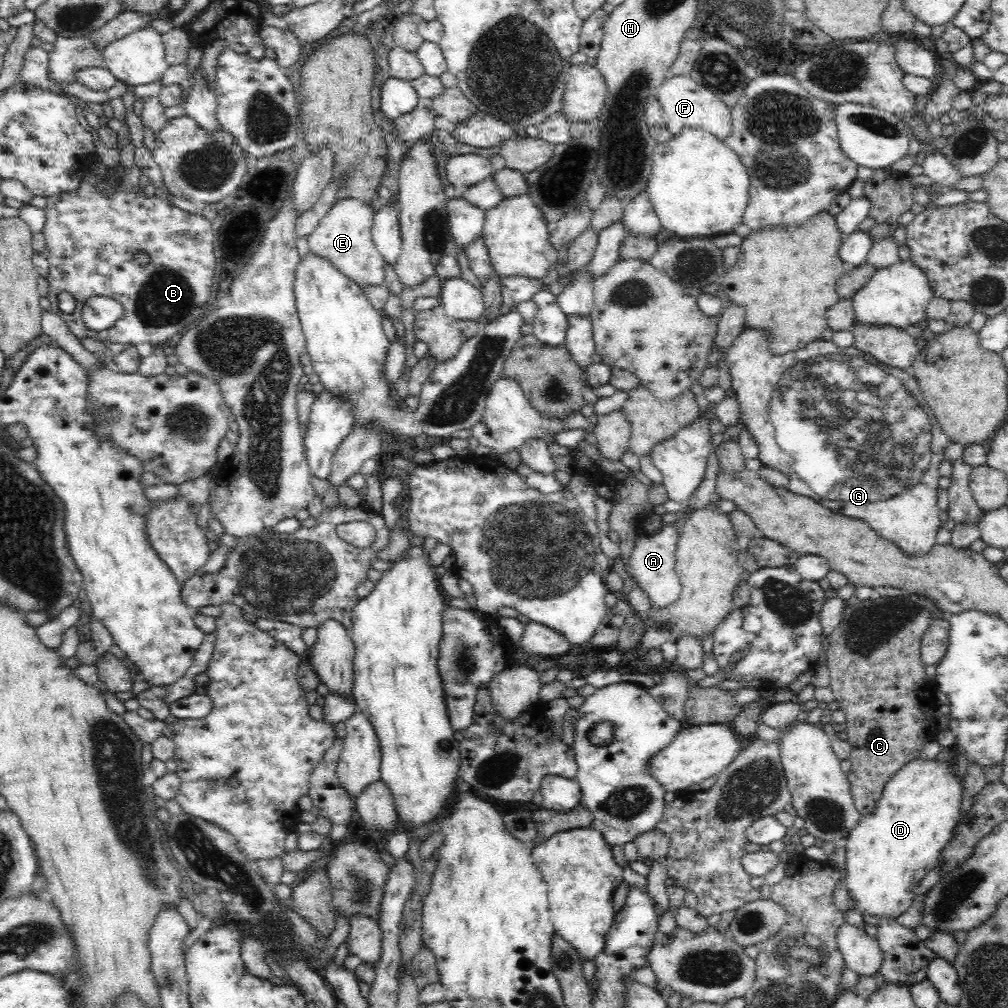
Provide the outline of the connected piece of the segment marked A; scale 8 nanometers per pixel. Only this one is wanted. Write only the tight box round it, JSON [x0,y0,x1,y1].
[627,520,681,612]

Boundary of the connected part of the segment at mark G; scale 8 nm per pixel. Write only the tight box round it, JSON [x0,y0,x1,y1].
[727,327,950,557]

